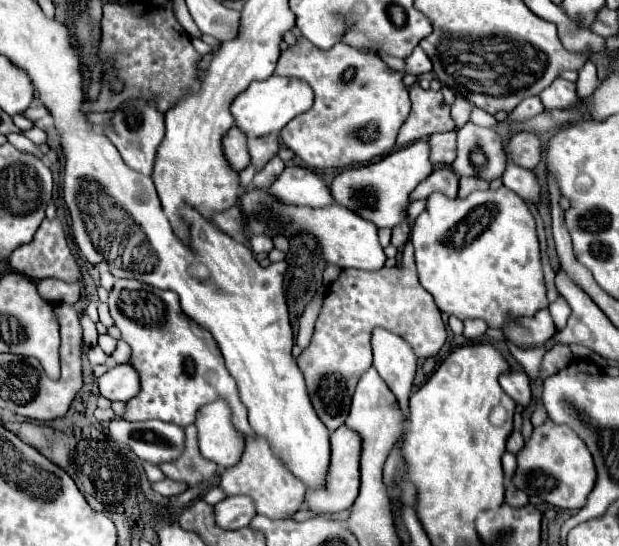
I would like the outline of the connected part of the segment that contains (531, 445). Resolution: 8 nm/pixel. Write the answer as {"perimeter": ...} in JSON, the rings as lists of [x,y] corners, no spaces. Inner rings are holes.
{"perimeter":[[[545,419],[539,427],[533,427],[531,437],[517,453],[517,469],[511,477],[511,483],[529,497],[541,495],[545,503],[557,509],[581,509],[593,489],[595,467],[587,445],[571,427]]]}

